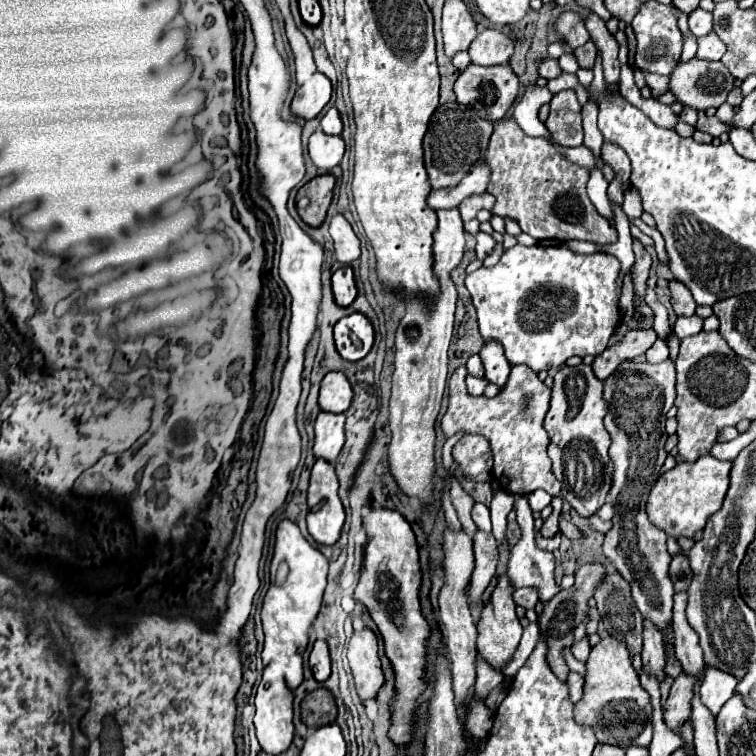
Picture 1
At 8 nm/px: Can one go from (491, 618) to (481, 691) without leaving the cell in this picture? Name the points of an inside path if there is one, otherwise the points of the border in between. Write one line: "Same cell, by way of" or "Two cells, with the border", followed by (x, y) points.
Two cells, with the border (478, 653), (487, 661), (487, 664), (489, 664), (491, 668), (501, 670)

